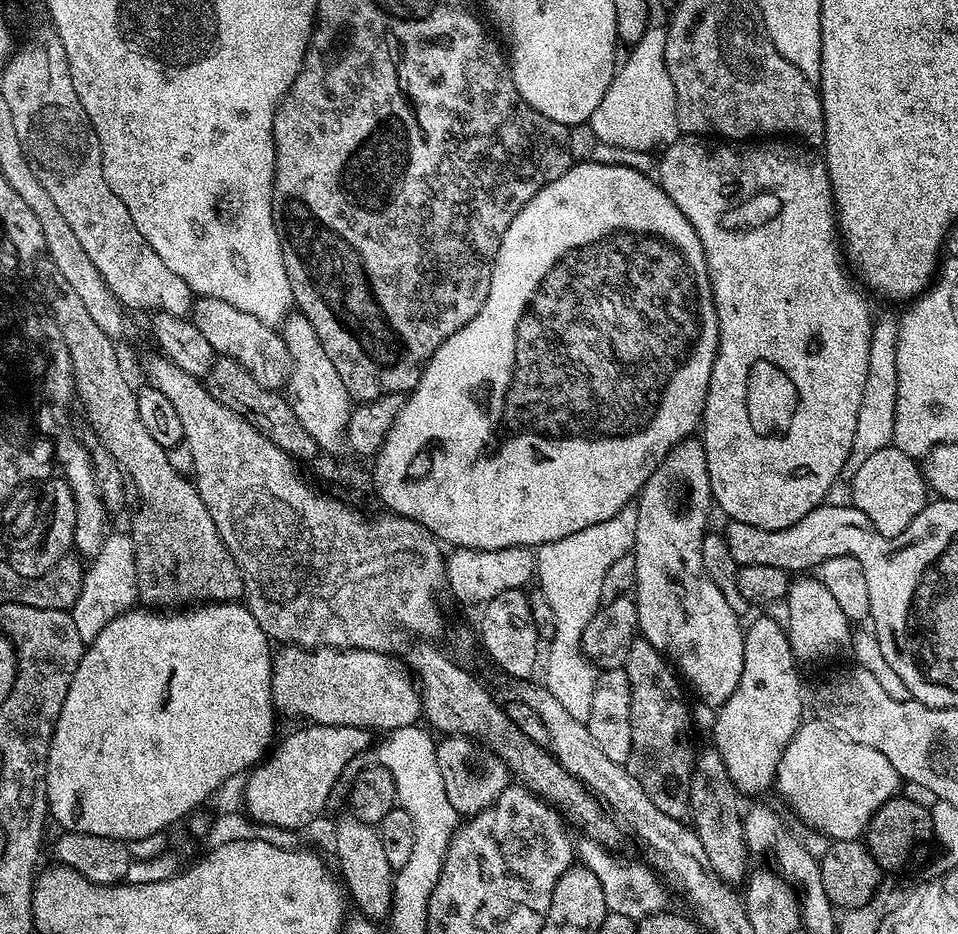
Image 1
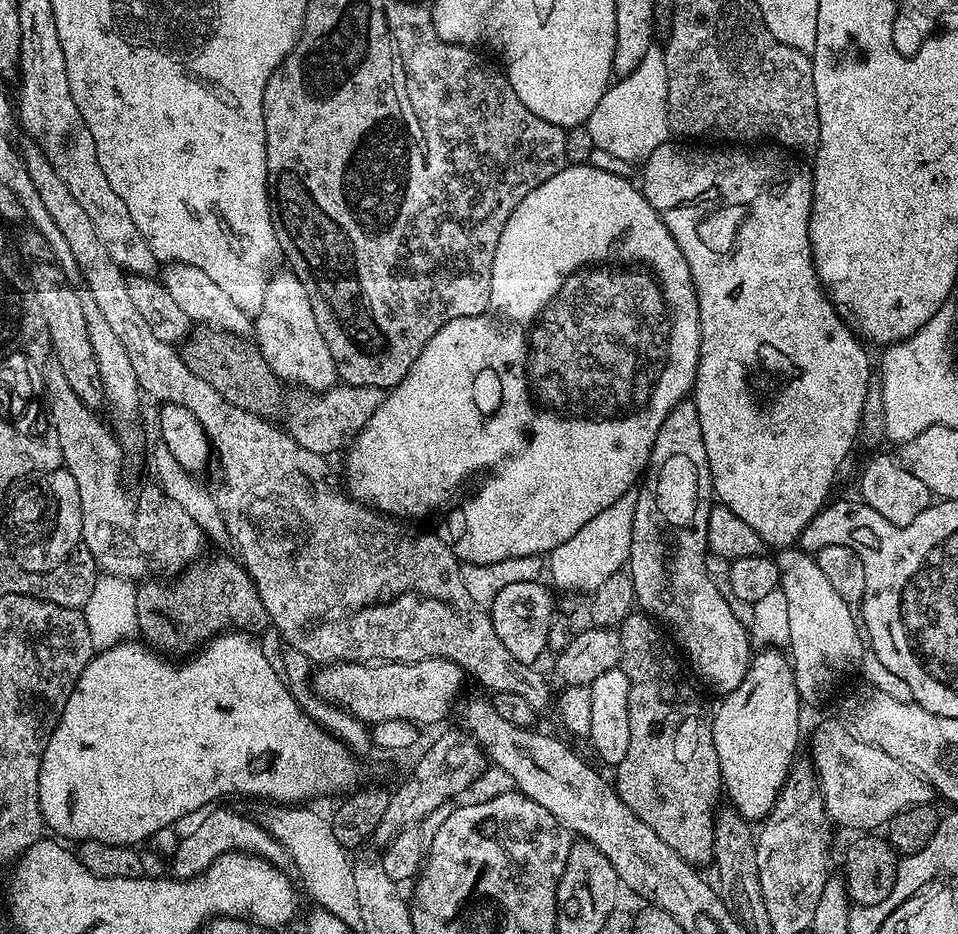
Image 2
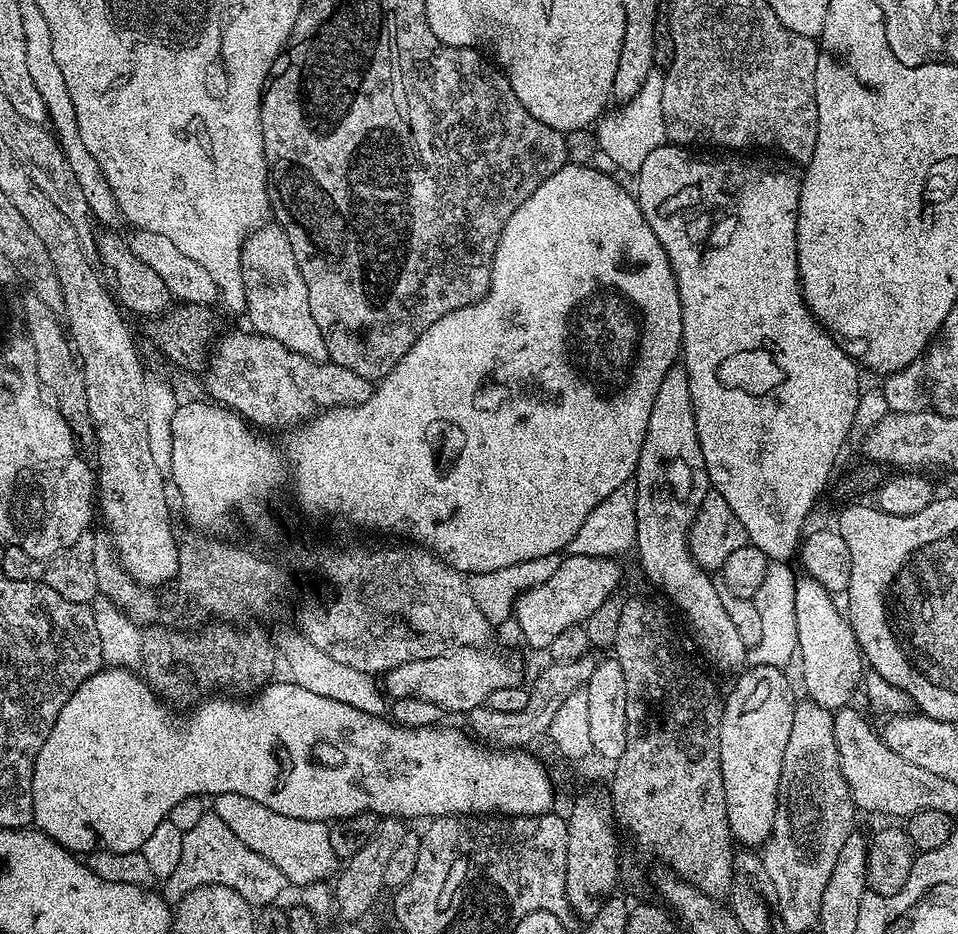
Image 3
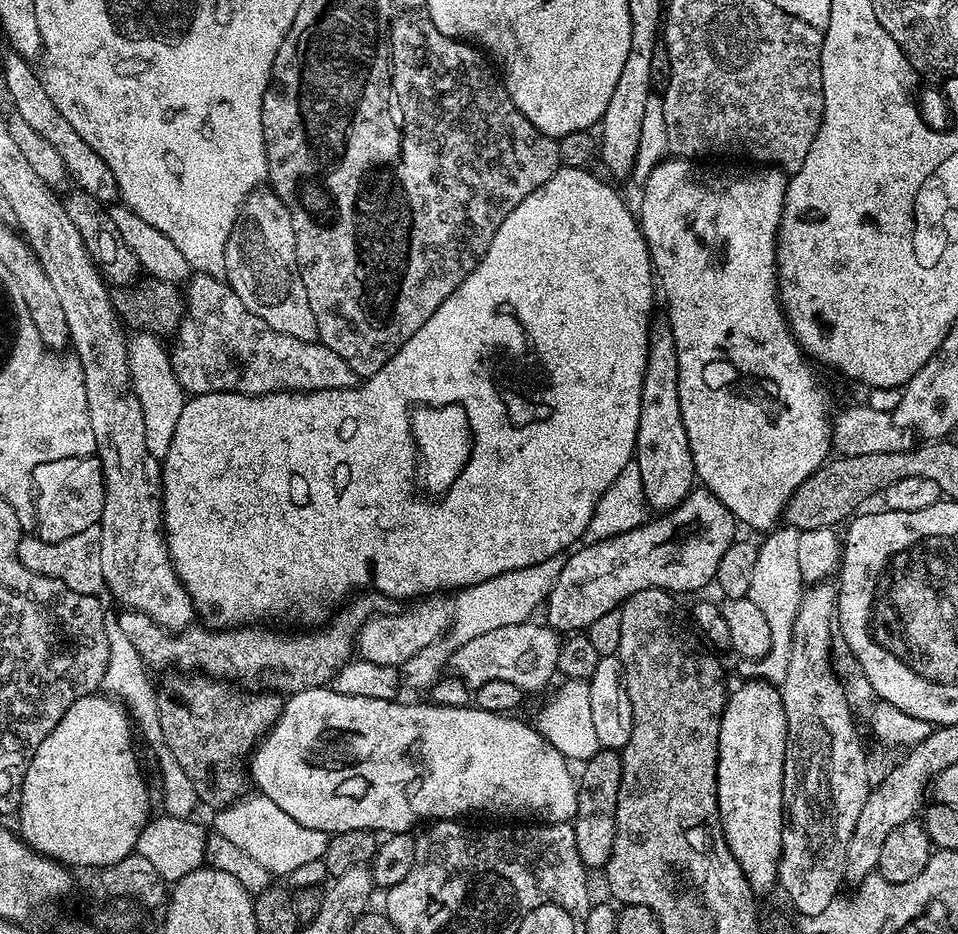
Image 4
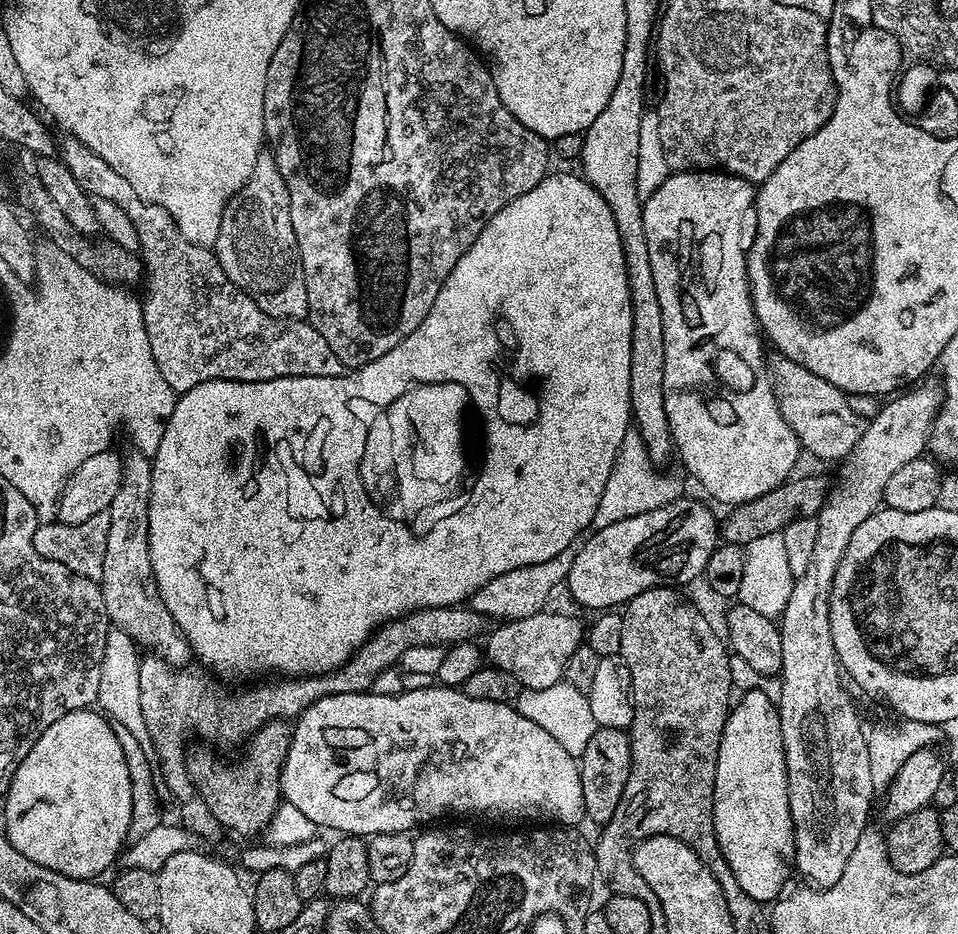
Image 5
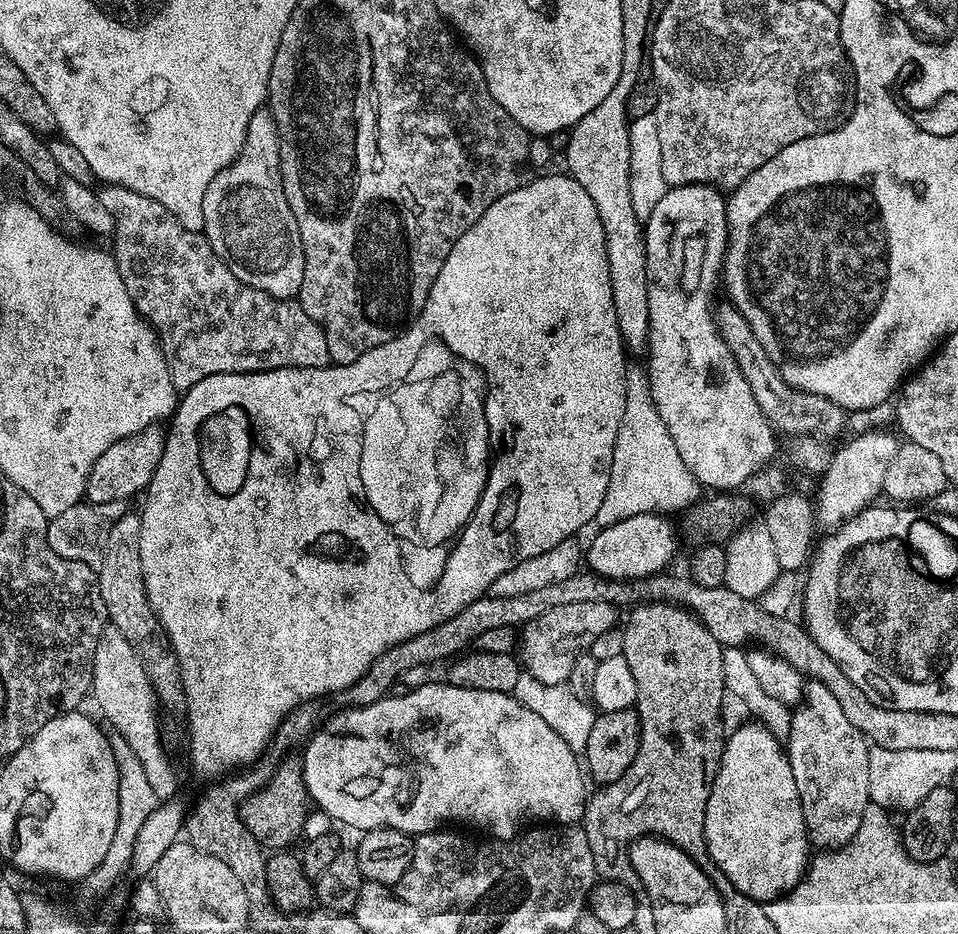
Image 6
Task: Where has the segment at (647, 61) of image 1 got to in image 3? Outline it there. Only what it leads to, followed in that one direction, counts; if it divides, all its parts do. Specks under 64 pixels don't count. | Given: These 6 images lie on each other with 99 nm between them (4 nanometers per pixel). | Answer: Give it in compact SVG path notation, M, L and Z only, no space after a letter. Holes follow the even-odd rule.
M654 70L646 74L646 82L642 82L642 90L634 94L634 98L623 101L621 110L617 116L605 115L595 125L596 140L600 144L600 151L605 152L613 162L618 162L622 170L629 174L639 172L642 162L658 146L666 142L666 122L662 118L662 90L664 89L664 72Z

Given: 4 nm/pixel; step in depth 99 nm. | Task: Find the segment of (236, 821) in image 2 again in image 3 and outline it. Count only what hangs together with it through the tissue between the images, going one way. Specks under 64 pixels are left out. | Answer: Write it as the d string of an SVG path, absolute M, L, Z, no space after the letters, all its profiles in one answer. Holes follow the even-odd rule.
M210 810L205 811L192 829L183 833L178 865L170 876L163 879L160 893L170 906L175 906L190 890L204 885L222 885L233 889L253 908L273 905L277 901L275 899L290 886L280 868L248 848L222 818Z

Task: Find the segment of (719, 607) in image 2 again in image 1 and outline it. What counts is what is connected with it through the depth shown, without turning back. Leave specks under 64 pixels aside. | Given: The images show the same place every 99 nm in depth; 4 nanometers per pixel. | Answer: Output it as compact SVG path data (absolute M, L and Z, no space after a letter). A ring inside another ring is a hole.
M696 438L678 441L678 443L664 455L662 462L654 470L654 474L650 474L650 478L640 490L640 495L635 501L635 506L638 510L638 534L636 535L636 547L634 549L634 555L636 557L636 586L634 589L634 599L636 602L636 609L638 610L638 622L640 623L638 629L639 635L646 642L650 642L650 646L654 646L654 650L658 650L664 655L664 659L667 660L686 681L687 687L691 689L691 691L692 688L696 691L696 696L702 703L709 704L712 710L718 710L728 701L730 694L734 694L734 690L738 690L738 682L742 679L745 625L742 623L741 617L737 616L734 610L730 610L730 602L726 602L726 597L722 595L722 590L718 590L718 586L714 586L710 574L706 574L706 570L702 566L702 538L710 528L710 525L708 525L708 515L714 512L714 501L712 498L712 491L710 490L710 474L706 470L706 454L704 453L703 443Z

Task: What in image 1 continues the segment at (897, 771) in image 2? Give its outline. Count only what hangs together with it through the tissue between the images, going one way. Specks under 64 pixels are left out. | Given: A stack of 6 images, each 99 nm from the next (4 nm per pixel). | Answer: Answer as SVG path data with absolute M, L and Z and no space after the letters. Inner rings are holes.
M819 718L811 719L805 719L794 734L794 738L790 738L778 762L775 791L778 790L784 795L784 800L792 807L793 814L806 827L828 836L829 841L860 840L867 833L868 823L872 821L873 814L901 791L902 781L898 770L890 766L886 754L878 754L878 750L870 746L862 746L853 740L848 740L845 736L839 736Z

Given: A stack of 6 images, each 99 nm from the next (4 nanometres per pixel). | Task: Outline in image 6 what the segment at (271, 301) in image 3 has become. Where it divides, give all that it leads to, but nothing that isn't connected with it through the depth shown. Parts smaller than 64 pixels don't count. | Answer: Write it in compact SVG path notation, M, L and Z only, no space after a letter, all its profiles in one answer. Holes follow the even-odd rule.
M261 110L254 114L254 118L250 120L250 126L246 130L246 142L242 146L238 158L230 166L226 166L222 169L214 178L214 182L210 182L210 186L206 188L206 194L202 200L202 214L204 215L203 233L208 238L208 245L223 258L229 270L231 270L243 284L248 284L256 290L262 290L266 294L270 294L279 300L291 300L299 297L300 287L302 286L302 274L304 273L304 251L302 250L302 238L298 234L298 222L294 218L292 207L286 198L286 190L282 182L278 126L276 125L276 120L272 117L271 111Z

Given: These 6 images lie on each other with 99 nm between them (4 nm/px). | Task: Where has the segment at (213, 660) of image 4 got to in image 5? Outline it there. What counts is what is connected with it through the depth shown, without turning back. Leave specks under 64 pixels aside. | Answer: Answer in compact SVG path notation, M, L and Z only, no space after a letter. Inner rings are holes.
M471 606L417 608L410 615L399 616L397 620L390 620L377 628L374 639L357 648L355 654L331 674L272 678L276 680L244 688L233 696L222 685L212 684L213 677L203 667L185 666L174 670L162 658L151 654L141 655L138 666L138 699L142 705L142 718L146 722L146 730L150 730L151 751L158 763L159 779L166 782L169 797L173 801L180 800L179 823L196 838L221 835L222 832L220 823L214 818L214 814L210 814L199 792L191 783L186 782L188 762L184 740L189 736L225 736L228 740L243 741L270 720L295 721L297 716L314 706L314 702L327 696L369 691L378 676L387 668L396 668L402 654L406 654L406 650L414 646L438 648L468 641L476 642L489 628L486 617L475 612Z

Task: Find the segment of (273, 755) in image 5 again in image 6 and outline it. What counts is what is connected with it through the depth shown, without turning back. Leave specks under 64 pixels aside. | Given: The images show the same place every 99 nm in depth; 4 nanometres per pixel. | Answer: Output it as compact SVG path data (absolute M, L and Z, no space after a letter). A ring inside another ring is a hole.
M289 754L274 770L266 787L243 800L239 814L255 840L263 842L269 849L284 850L294 840L301 839L304 820L309 811L310 801L304 781L303 759L299 755Z

